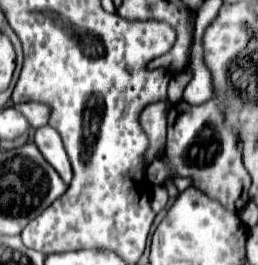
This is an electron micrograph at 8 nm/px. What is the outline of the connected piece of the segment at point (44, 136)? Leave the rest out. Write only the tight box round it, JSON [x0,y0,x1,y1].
[35,124,73,184]

